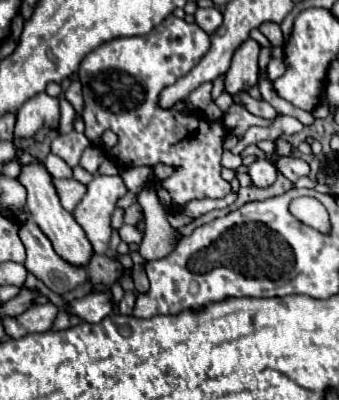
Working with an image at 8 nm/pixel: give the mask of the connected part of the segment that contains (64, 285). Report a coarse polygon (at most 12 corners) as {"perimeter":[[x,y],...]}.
{"perimeter":[[33,221],[21,225],[27,271],[63,295],[89,281]]}

